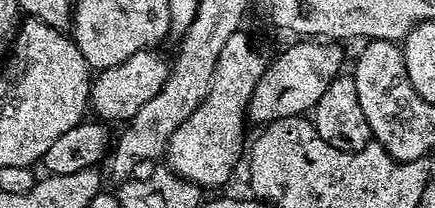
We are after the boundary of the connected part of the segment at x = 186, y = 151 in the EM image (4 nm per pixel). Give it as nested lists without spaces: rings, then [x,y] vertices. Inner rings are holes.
[[[241,31],[226,39],[218,54],[218,67],[214,67],[214,79],[210,83],[210,91],[206,91],[206,99],[202,99],[194,115],[190,115],[190,119],[186,119],[186,123],[182,123],[182,127],[178,127],[168,140],[167,168],[201,187],[226,184],[246,153],[244,123],[248,116],[248,104],[266,66],[266,57],[264,59],[252,46],[246,33]]]

